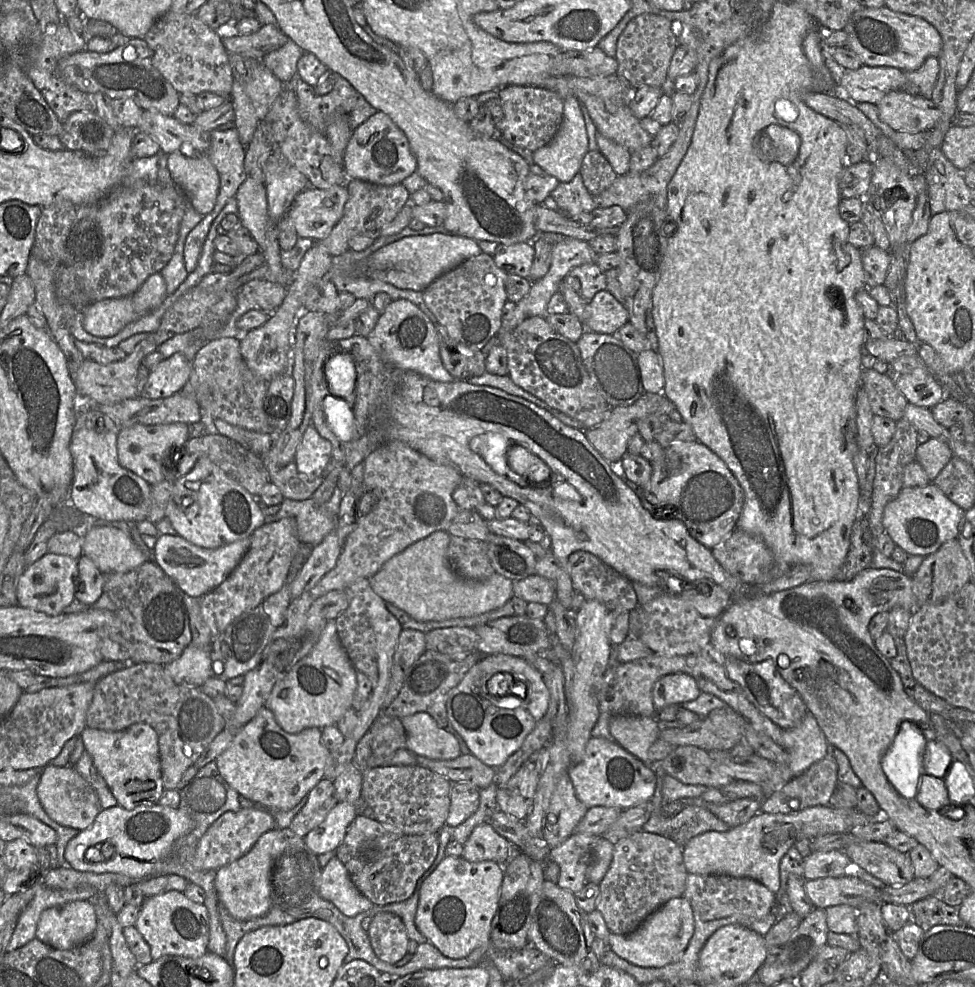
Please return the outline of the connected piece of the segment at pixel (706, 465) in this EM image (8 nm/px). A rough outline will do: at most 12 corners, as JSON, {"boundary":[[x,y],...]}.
{"boundary":[[699,441],[650,462],[644,497],[708,549],[734,529],[744,491]]}

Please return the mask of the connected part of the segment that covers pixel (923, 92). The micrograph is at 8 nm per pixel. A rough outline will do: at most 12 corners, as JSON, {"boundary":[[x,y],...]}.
{"boundary":[[937,57],[906,71],[904,90],[931,99],[939,74]]}

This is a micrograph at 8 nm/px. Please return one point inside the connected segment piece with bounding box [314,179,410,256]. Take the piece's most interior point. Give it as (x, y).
(370, 207)

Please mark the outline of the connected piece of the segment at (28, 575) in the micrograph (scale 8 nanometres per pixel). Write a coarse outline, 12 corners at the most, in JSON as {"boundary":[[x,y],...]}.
{"boundary":[[47,552],[26,566],[17,605],[50,616],[75,599],[77,559]]}

